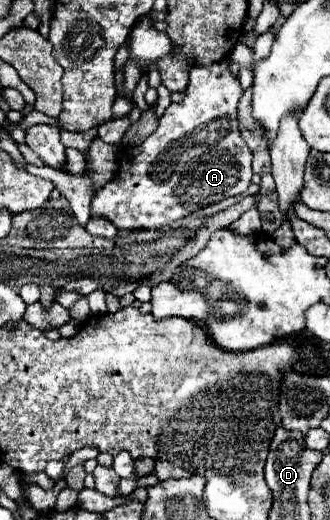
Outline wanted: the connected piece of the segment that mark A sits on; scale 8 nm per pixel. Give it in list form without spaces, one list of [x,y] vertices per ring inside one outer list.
[[[227,60],[209,68],[193,68],[189,88],[179,104],[171,104],[157,130],[139,146],[123,148],[119,152],[121,170],[103,188],[97,190],[91,216],[107,218],[117,230],[159,230],[191,212],[219,202],[221,198],[237,196],[251,184],[251,150],[245,146],[237,126],[237,102],[243,94],[239,80],[227,70]]]

